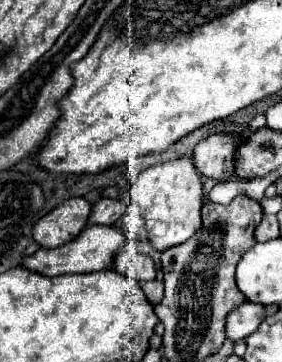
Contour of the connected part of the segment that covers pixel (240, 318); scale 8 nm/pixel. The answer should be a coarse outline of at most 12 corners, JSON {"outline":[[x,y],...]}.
{"outline":[[242,303],[226,315],[226,337],[252,335],[264,319],[264,307]]}

